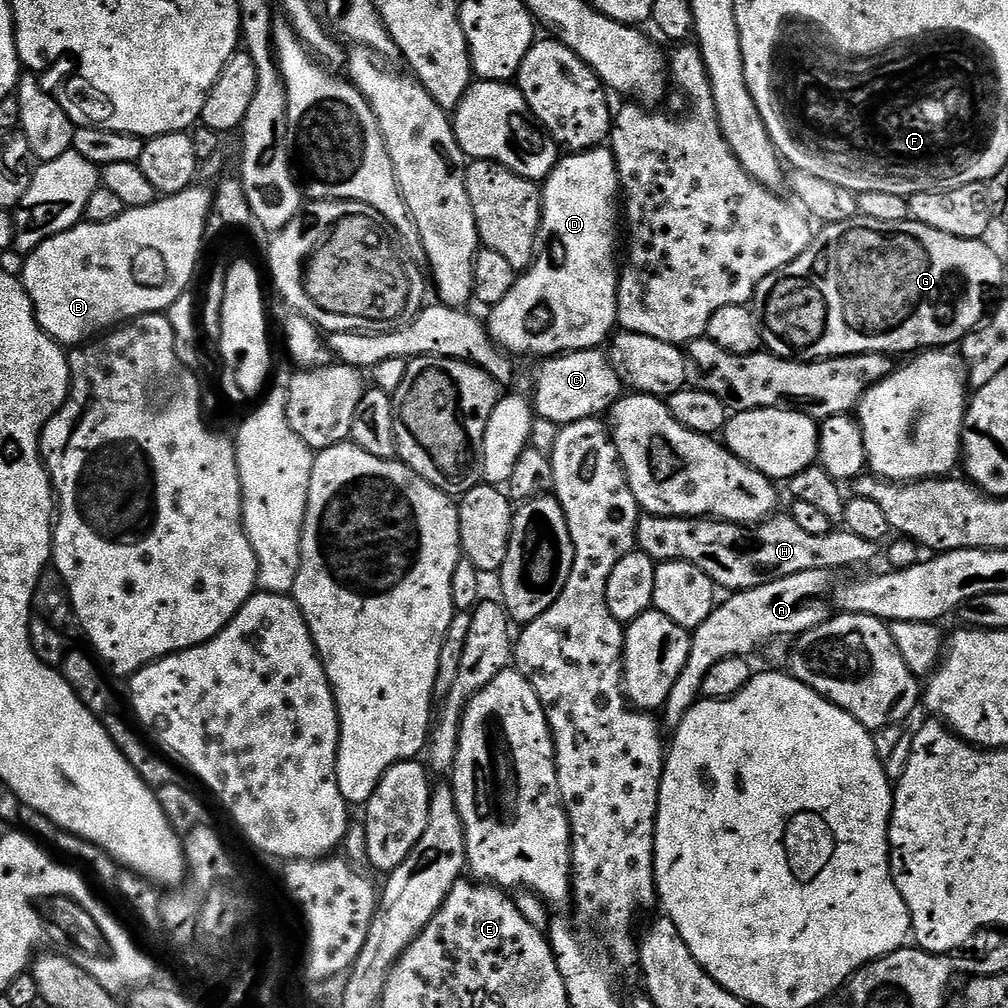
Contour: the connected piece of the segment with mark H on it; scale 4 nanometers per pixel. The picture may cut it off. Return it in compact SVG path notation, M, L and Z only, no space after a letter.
M773 514L759 524L732 524L729 520L714 520L699 516L649 516L641 515L636 523L636 542L639 551L657 562L666 560L685 560L698 570L702 570L712 579L717 589L728 588L729 593L745 592L772 580L781 580L790 574L802 574L802 570L839 570L854 568L858 564L868 564L876 556L878 545L866 542L866 538L858 538L858 534L850 534L846 530L833 530L830 534L809 534L801 530L798 522L794 522L791 514Z

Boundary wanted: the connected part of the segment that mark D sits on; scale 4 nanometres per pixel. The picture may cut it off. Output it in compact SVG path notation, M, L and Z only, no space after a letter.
M601 146L589 148L587 152L572 152L565 155L565 158L557 159L556 168L548 175L548 179L543 181L542 195L540 197L540 235L538 237L538 247L534 253L534 259L527 270L521 271L517 275L514 286L502 302L491 305L489 316L486 316L486 327L492 340L503 351L513 357L536 356L535 358L547 358L558 356L565 352L581 352L587 348L600 348L601 345L613 335L617 327L616 315L618 314L618 286L620 278L618 275L618 260L616 264L616 216L618 220L618 201L621 199L620 179L616 169L616 159L611 147Z

